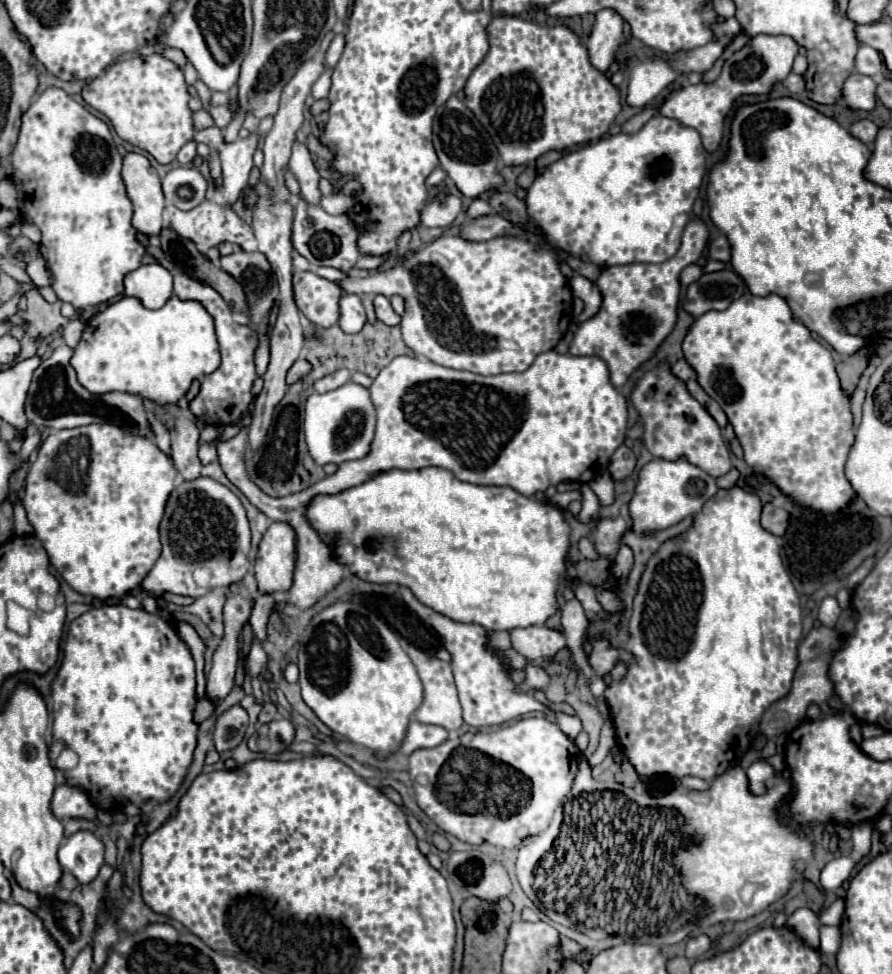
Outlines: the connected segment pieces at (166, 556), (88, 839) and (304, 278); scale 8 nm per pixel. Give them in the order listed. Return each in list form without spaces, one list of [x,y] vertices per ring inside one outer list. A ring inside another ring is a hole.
[[[194,479],[178,485],[166,505],[166,515],[160,525],[162,539],[162,555],[154,563],[152,571],[144,579],[142,587],[148,593],[162,595],[164,591],[176,595],[198,597],[216,587],[228,587],[240,583],[250,567],[232,567],[230,561],[240,551],[248,555],[250,551],[250,527],[246,509],[240,499],[222,483],[214,479]],[[196,567],[210,569],[210,583],[206,587],[198,587],[192,579]]]
[[[78,831],[60,845],[58,861],[80,885],[86,885],[104,865],[104,843],[90,831]]]
[[[297,253],[293,258],[302,258],[301,265],[293,265],[294,299],[298,309],[318,327],[332,327],[338,321],[338,299],[344,291],[336,283],[318,277],[318,267],[308,259]]]

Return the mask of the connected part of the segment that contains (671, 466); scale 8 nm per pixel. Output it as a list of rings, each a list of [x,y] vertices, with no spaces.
[[[654,459],[642,467],[640,479],[636,485],[636,493],[630,501],[630,515],[634,519],[634,531],[658,531],[680,523],[684,517],[694,515],[702,509],[702,503],[710,499],[718,491],[716,479],[704,473],[700,467],[680,459],[680,461],[666,461]]]

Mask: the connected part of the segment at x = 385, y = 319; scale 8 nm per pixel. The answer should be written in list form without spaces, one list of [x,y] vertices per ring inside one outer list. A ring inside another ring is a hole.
[[[376,295],[376,297],[374,297],[374,307],[376,307],[376,317],[378,317],[382,323],[386,323],[386,325],[390,325],[390,327],[392,327],[392,325],[400,325],[400,315],[394,313],[388,297]]]

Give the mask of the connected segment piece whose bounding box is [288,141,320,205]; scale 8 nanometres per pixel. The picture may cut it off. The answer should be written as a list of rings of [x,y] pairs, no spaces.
[[[294,141],[288,169],[296,177],[304,199],[308,203],[318,205],[320,203],[320,191],[318,191],[318,179],[320,179],[320,175],[318,175],[316,167],[314,167],[314,163],[310,159],[310,153],[308,153],[308,149],[306,149],[304,143]]]

